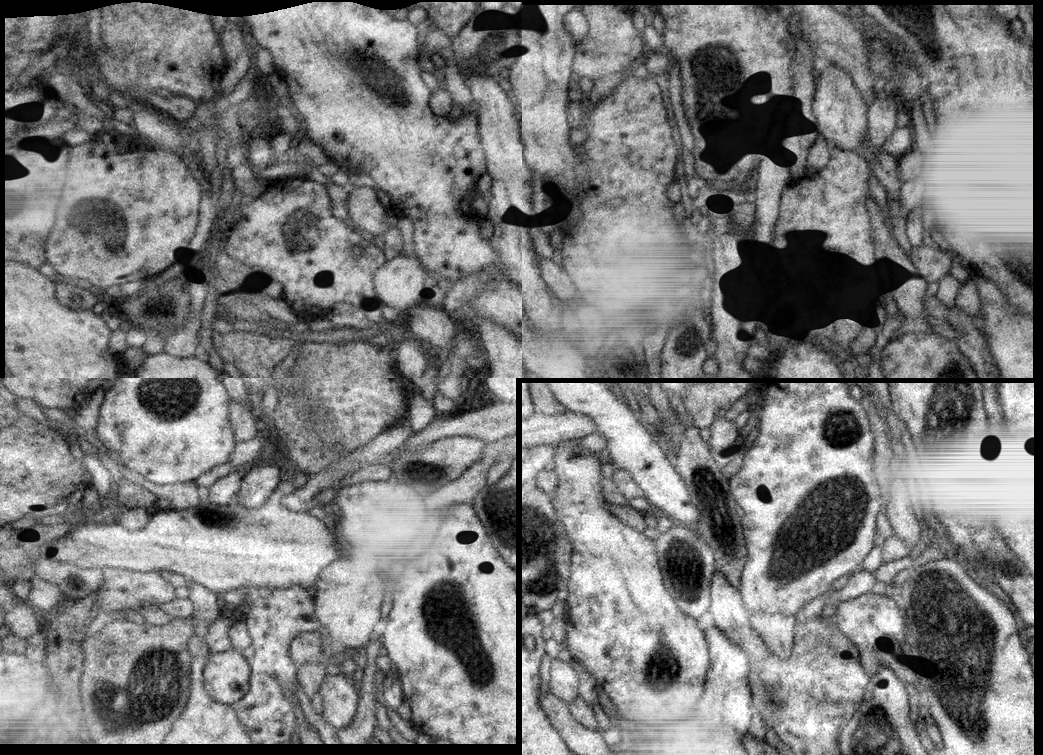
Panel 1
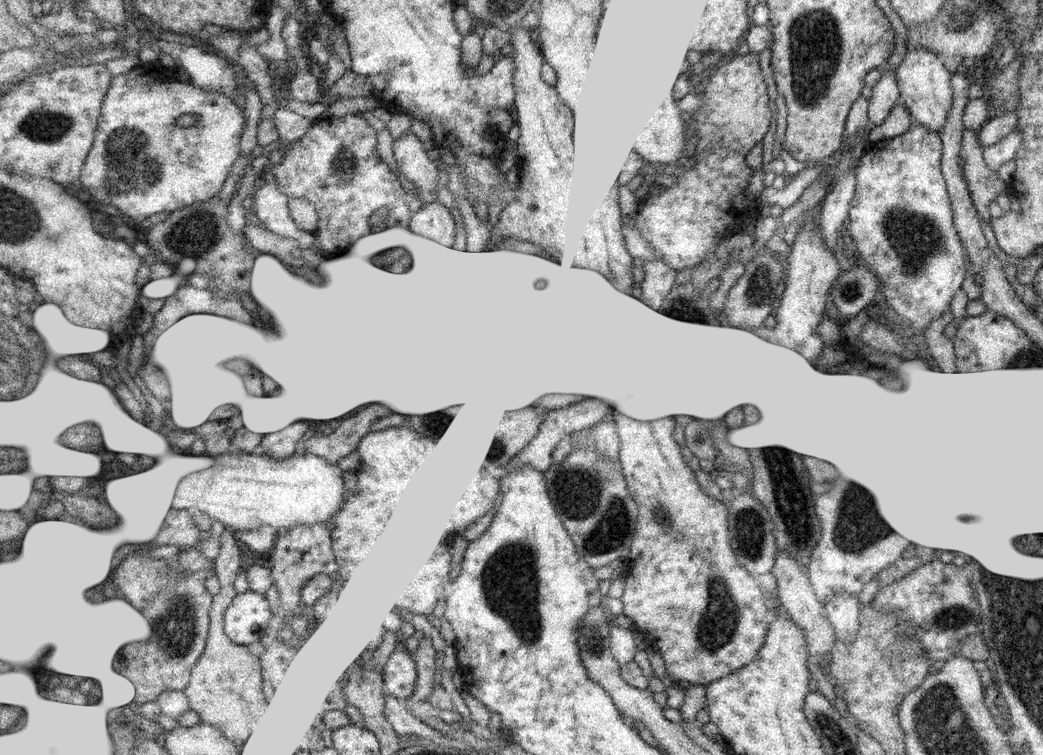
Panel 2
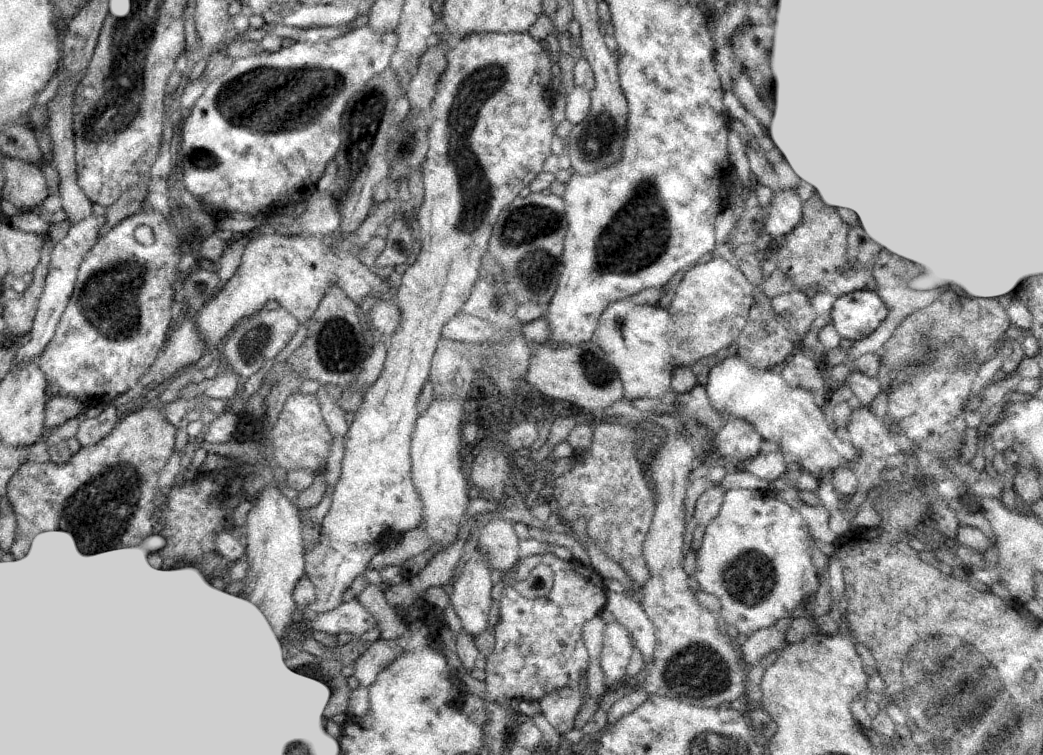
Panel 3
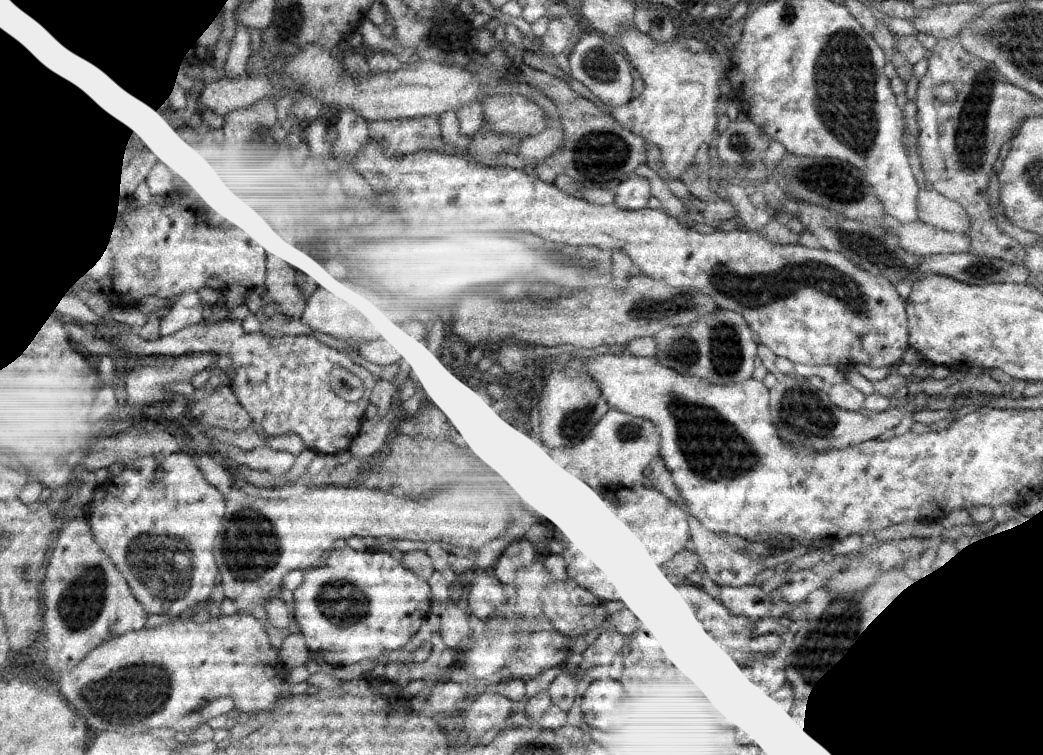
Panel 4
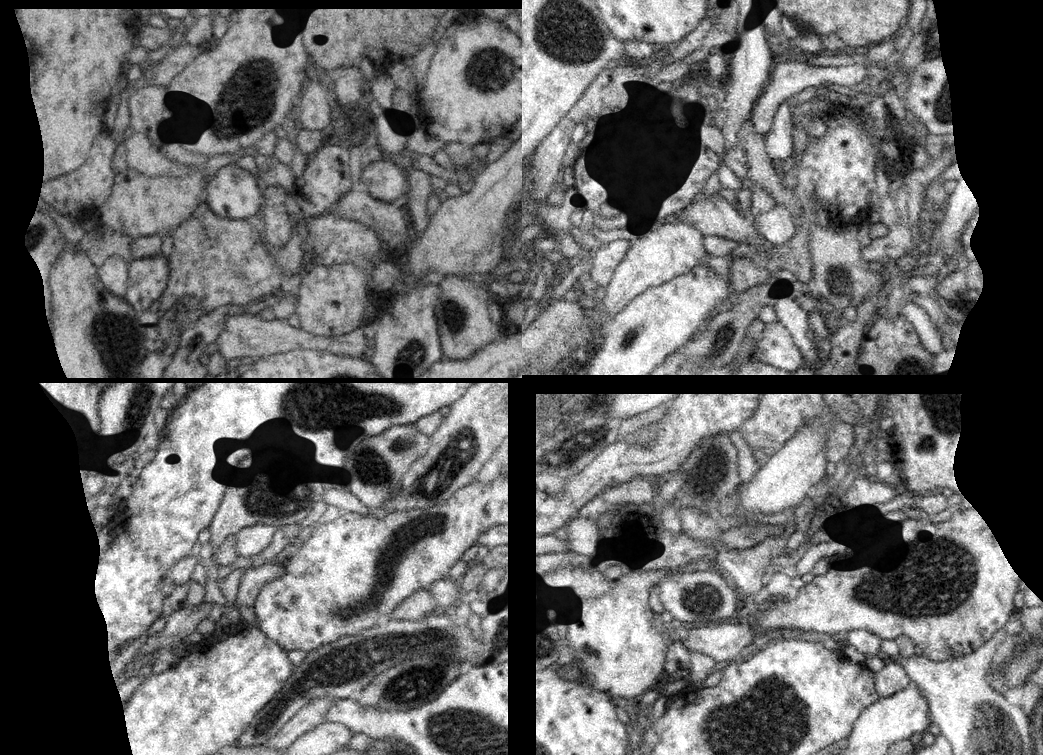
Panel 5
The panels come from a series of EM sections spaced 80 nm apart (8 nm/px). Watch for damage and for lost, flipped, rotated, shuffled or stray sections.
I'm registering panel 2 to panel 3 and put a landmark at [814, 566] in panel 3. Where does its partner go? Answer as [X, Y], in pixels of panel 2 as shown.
[149, 385]

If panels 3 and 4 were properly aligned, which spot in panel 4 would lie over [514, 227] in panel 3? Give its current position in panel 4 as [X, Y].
[721, 327]

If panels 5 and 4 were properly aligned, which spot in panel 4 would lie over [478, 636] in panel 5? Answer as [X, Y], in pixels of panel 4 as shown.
[769, 169]

